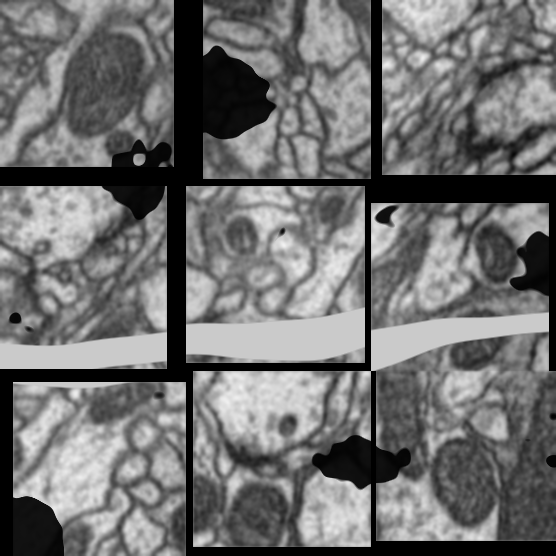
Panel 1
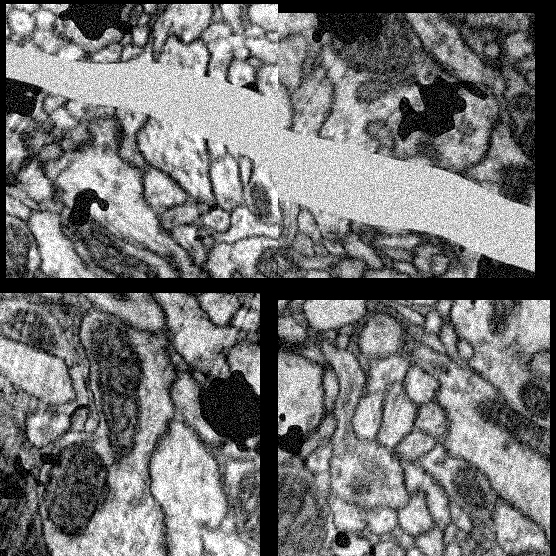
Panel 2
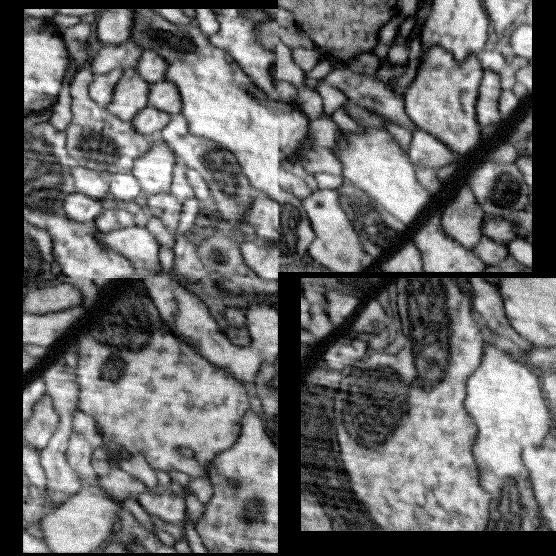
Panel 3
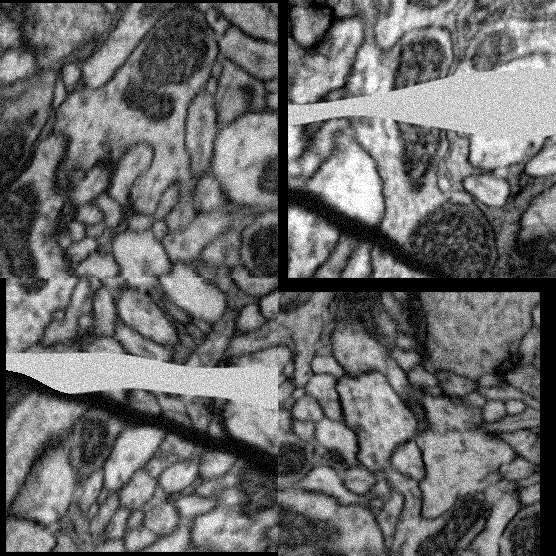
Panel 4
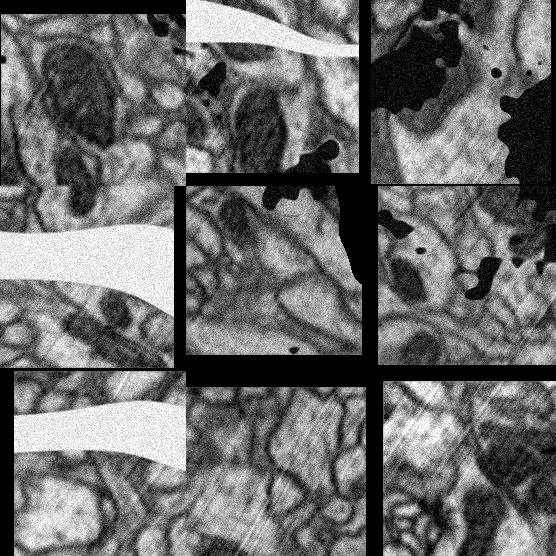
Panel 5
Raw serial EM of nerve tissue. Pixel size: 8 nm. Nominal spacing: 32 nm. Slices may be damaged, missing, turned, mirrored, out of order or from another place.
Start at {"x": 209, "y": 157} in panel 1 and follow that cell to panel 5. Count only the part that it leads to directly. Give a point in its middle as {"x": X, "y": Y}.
{"x": 459, "y": 309}

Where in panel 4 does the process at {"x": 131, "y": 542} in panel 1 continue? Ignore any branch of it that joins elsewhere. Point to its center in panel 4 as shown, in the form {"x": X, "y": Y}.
{"x": 139, "y": 489}

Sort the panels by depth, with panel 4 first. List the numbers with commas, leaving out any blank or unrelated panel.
4, 5, 2, 3, 1

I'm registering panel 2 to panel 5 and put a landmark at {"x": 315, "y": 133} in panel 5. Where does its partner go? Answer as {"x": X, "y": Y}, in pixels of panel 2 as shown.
{"x": 172, "y": 376}

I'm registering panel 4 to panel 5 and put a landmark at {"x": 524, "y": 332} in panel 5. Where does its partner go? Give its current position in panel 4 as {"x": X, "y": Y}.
{"x": 150, "y": 222}

